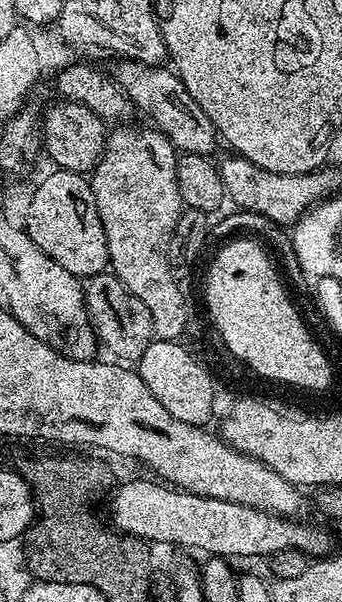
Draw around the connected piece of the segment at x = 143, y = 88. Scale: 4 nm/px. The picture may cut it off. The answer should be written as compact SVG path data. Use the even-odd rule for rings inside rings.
M119 58L112 70L112 78L118 84L135 108L138 107L147 115L149 122L166 136L166 140L179 153L196 153L197 155L213 156L214 150L220 147L218 130L208 121L208 113L192 101L192 93L184 89L173 70L162 65L137 63L135 59Z

